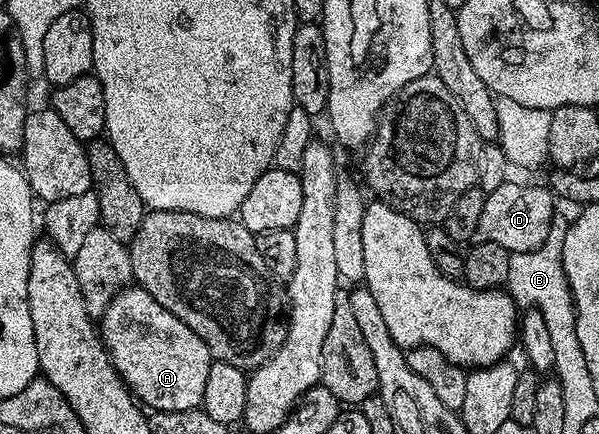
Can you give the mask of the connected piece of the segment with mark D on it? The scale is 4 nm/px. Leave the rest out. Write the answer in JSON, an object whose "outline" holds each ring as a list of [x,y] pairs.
{"outline":[[[515,179],[504,181],[498,191],[489,193],[484,198],[482,215],[476,228],[479,240],[498,243],[511,254],[534,251],[552,230],[552,201],[554,202],[553,191],[544,185],[523,185]]]}

